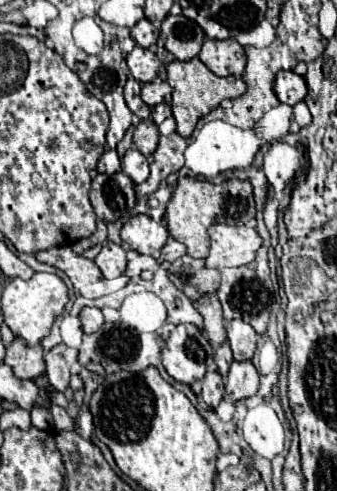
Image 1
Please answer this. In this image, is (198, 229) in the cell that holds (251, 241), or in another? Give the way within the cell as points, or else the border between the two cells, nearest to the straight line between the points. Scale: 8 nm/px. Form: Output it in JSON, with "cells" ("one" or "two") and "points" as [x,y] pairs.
{"cells":"two","points":[[205,259],[209,255],[210,248],[208,229],[214,223],[233,226],[246,224]]}

